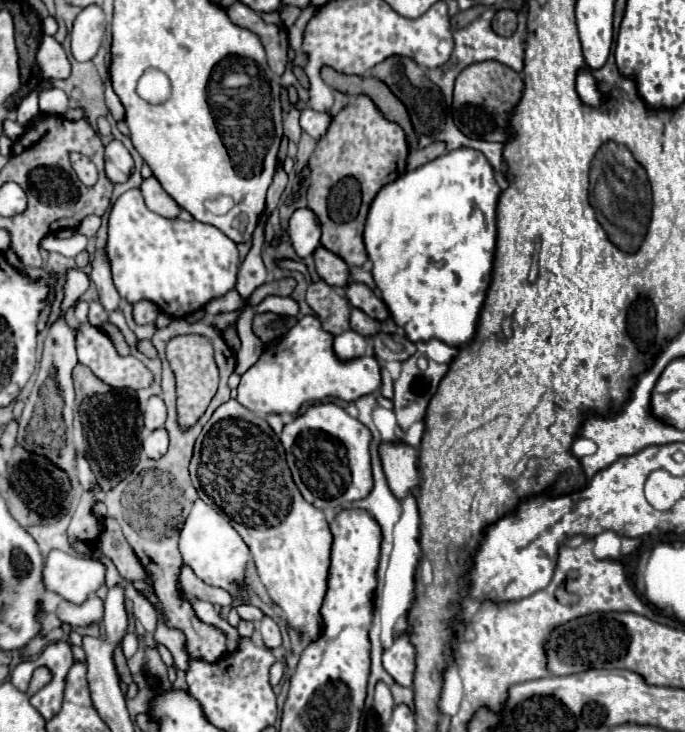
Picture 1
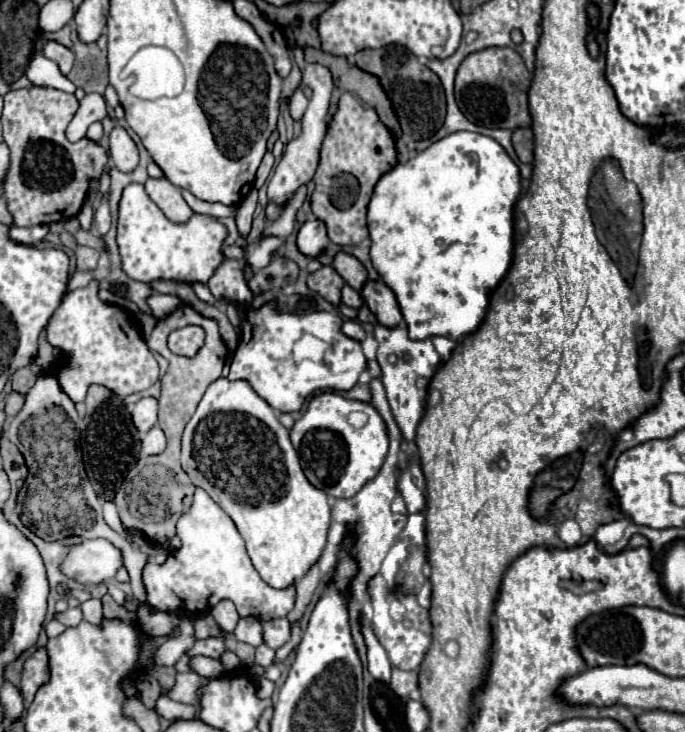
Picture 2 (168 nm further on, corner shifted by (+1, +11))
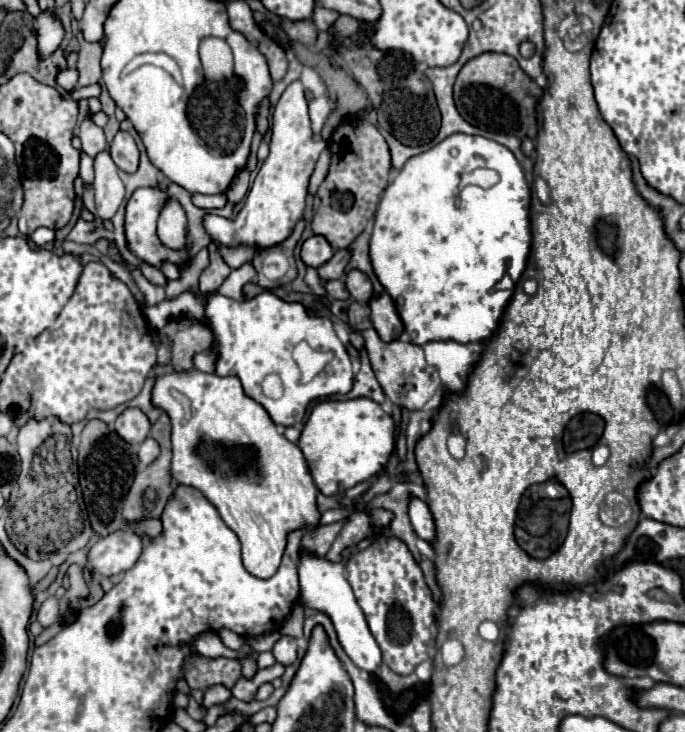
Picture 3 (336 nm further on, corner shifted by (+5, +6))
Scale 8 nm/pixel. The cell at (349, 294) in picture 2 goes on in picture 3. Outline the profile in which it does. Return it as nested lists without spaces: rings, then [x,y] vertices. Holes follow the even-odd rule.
[[[324,281],[324,289],[328,291],[328,295],[330,297],[334,297],[334,299],[348,299],[350,297],[350,293],[346,291],[346,285],[344,285],[344,281]]]

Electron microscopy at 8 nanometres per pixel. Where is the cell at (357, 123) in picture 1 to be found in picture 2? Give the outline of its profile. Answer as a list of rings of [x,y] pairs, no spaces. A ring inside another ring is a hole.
[[[344,92],[328,126],[320,152],[320,164],[314,174],[314,192],[310,194],[312,212],[326,224],[330,242],[338,246],[358,246],[368,238],[368,200],[378,178],[396,164],[398,152],[392,132],[380,124],[374,108],[368,108],[368,104],[364,104],[360,98]]]

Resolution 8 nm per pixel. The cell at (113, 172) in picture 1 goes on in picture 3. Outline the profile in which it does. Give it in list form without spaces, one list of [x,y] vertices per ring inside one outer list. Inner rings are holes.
[[[118,131],[112,145],[110,145],[110,155],[114,159],[114,163],[126,171],[126,173],[134,173],[138,169],[140,163],[140,151],[136,147],[136,141],[130,133],[126,131]]]

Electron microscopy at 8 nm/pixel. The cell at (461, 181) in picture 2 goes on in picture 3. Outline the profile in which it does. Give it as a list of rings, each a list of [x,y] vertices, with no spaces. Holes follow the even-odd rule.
[[[454,133],[430,151],[410,157],[384,189],[374,219],[370,259],[378,281],[394,299],[400,317],[404,311],[402,321],[406,333],[412,335],[412,343],[484,343],[496,333],[496,325],[500,325],[500,317],[512,297],[510,289],[494,291],[494,285],[504,275],[510,275],[514,283],[520,279],[530,255],[530,245],[530,187],[514,153],[486,137]],[[478,167],[498,171],[500,183],[490,189],[478,185],[462,187],[460,177]]]

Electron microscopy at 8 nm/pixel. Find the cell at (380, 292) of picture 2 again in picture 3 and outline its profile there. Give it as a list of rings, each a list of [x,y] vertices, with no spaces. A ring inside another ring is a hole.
[[[388,293],[376,295],[370,301],[370,311],[372,311],[372,323],[374,329],[378,331],[382,341],[394,341],[400,339],[402,331],[404,331],[404,323],[400,321],[400,315],[394,307],[394,301]]]

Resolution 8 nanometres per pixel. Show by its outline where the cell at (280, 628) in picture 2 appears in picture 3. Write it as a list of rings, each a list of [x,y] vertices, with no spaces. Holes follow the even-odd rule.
[[[282,637],[276,645],[274,645],[274,649],[272,649],[272,653],[274,653],[274,657],[276,657],[276,661],[278,663],[282,663],[282,665],[292,665],[294,661],[296,661],[296,639],[294,637]]]

